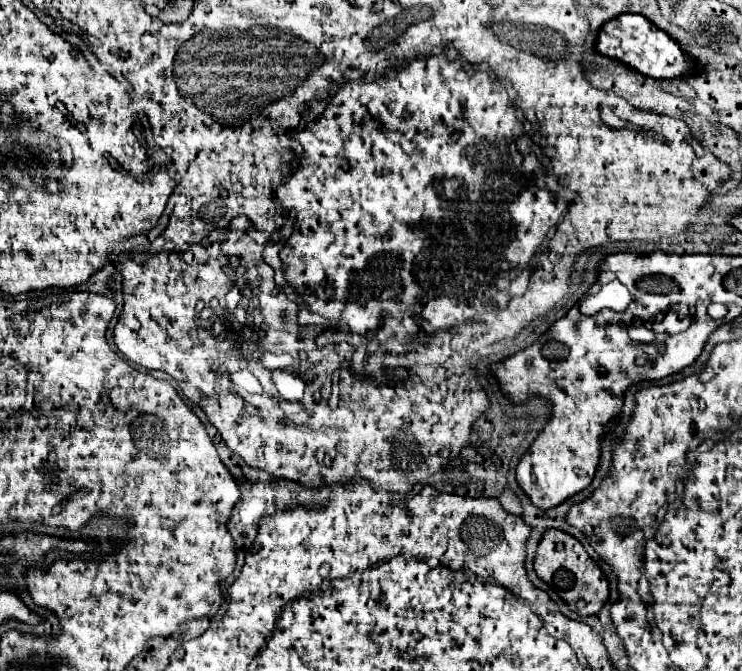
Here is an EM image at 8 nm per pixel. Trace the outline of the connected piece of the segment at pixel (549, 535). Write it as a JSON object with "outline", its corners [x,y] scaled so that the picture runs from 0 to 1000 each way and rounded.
{"outline":[[[737,788],[724,812],[718,845],[721,854],[732,863],[732,869],[740,872],[767,902],[767,908],[772,908],[783,920],[807,914],[810,905],[818,899],[821,872],[815,857],[791,827],[788,815],[767,794],[759,794],[753,788]]]}

